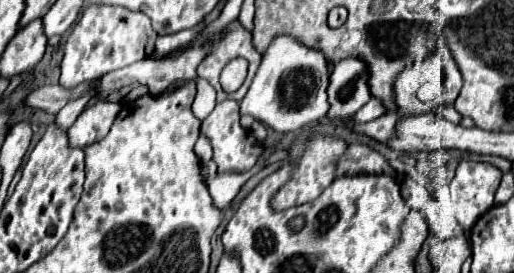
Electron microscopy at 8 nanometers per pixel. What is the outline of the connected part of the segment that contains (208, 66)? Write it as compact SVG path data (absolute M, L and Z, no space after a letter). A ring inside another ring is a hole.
M232 20L226 28L224 28L224 34L222 38L218 40L210 40L206 42L206 46L210 48L210 54L200 62L198 66L198 76L208 80L216 92L218 92L218 102L226 100L226 98L234 98L234 100L242 100L248 86L252 84L252 78L260 66L260 60L262 56L254 50L252 46L252 36L250 32L238 22L238 20ZM232 58L246 58L250 62L248 66L248 76L244 80L244 84L234 92L234 94L226 94L222 88L220 88L220 82L218 82L218 76L220 76L220 70L232 60Z

